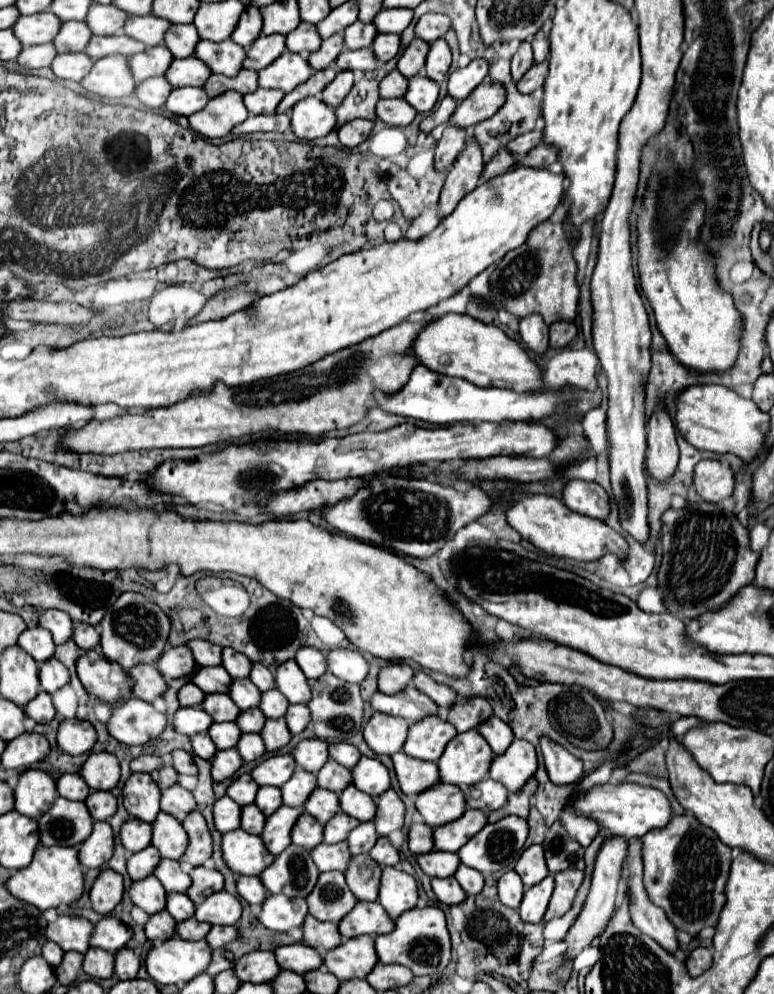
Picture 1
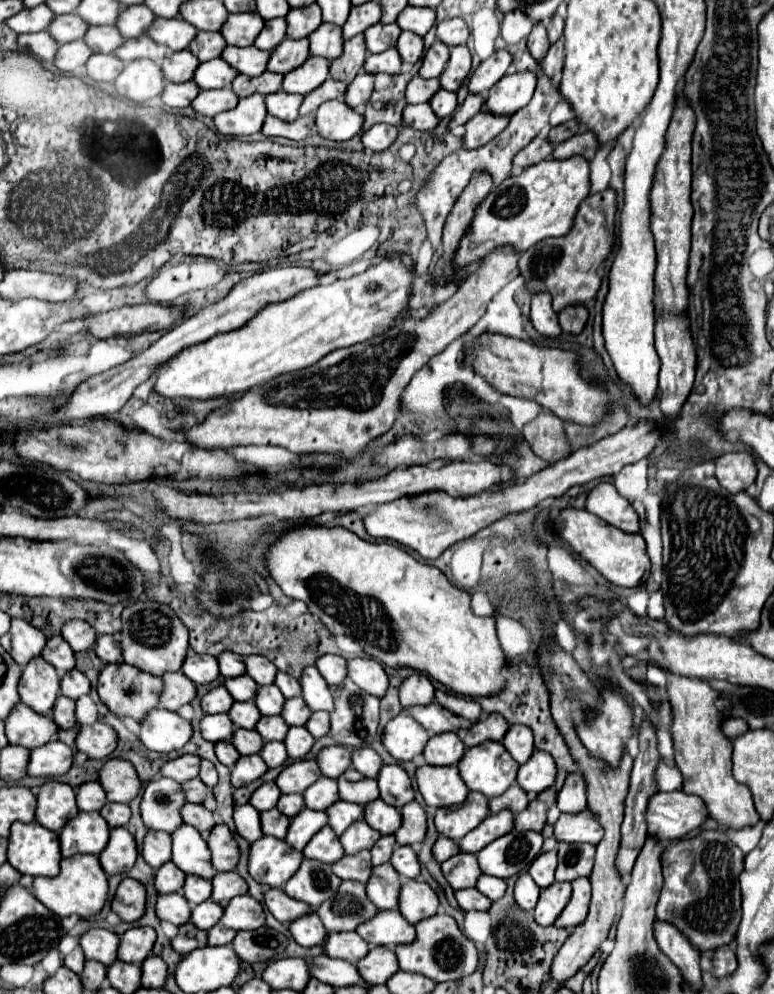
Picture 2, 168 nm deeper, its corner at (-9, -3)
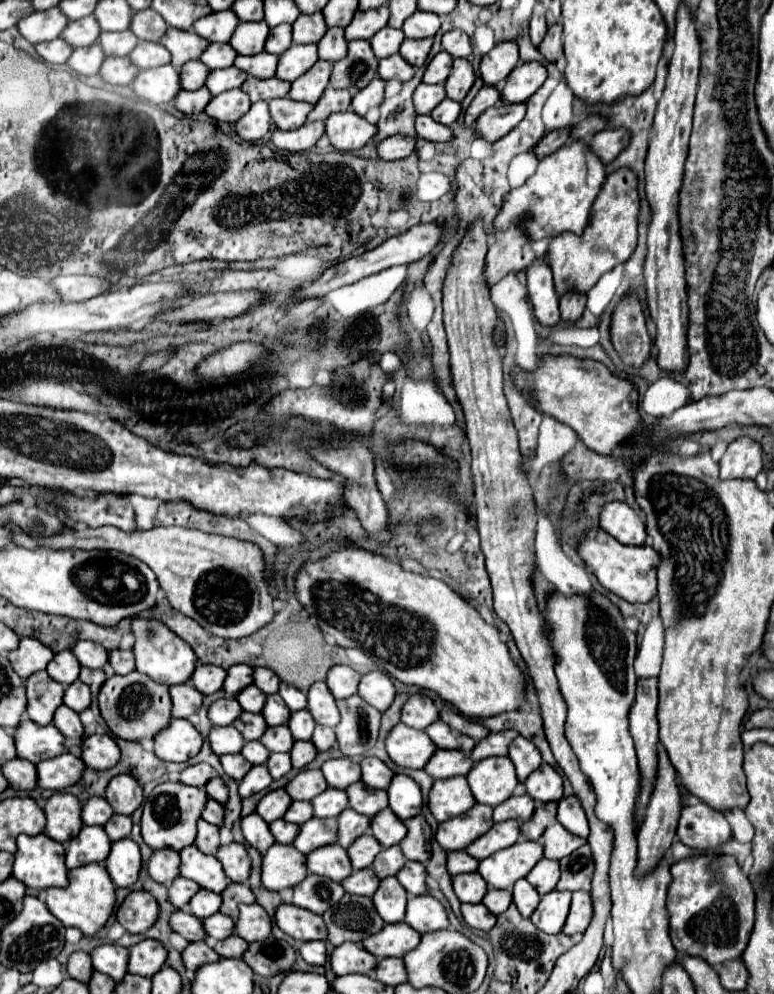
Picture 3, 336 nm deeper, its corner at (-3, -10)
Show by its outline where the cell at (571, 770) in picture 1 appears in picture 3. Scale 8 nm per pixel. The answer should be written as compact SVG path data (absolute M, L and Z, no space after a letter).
M564 797L558 803L558 821L576 837L588 839L588 819L576 797Z

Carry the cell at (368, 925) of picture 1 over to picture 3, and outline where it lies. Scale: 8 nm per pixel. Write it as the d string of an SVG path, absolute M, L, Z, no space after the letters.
M408 923L384 925L380 933L364 939L364 947L378 959L402 957L406 951L412 951L420 943L420 933L416 933Z

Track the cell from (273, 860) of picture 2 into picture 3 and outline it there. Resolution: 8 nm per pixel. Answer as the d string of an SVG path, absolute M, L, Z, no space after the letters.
M274 843L262 859L262 883L270 891L296 887L306 875L306 855L294 845Z

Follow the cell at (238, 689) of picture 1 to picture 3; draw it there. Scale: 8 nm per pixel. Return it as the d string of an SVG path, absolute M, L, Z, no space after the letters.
M276 693L276 695L268 695L262 715L270 727L276 727L276 725L288 723L290 709L288 709L288 705L284 705L284 701L280 701L280 695Z

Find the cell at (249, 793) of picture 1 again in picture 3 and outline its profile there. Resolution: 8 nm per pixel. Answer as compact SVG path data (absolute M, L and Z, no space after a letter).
M276 789L276 791L270 791L270 793L258 803L256 813L258 813L264 821L272 823L272 821L276 821L276 819L282 819L290 805L292 805L292 797L286 793L286 789Z

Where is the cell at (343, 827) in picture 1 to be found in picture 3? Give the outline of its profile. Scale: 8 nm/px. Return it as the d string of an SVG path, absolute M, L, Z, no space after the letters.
M364 835L360 837L360 841L354 841L352 847L348 849L348 855L350 855L350 861L352 861L352 867L354 871L360 871L360 869L366 869L372 865L374 857L382 851L382 845L376 841L374 835Z

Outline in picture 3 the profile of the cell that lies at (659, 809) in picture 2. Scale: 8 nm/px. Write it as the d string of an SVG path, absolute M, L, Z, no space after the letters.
M698 803L698 805L688 805L682 809L680 823L678 823L678 839L692 849L712 851L732 839L732 829L726 817L718 809L710 809L710 805L706 803Z

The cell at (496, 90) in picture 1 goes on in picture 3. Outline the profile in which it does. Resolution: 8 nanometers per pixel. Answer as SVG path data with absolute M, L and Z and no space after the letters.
M536 61L518 63L514 71L508 75L506 85L502 87L502 101L524 103L530 95L534 95L540 89L546 77L548 77L548 71L542 63L536 63Z

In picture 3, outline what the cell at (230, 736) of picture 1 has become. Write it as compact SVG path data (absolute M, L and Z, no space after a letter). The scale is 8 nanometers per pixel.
M248 741L248 743L244 745L244 749L242 749L242 755L244 755L250 763L254 763L254 765L262 765L262 763L268 761L270 751L268 751L260 741Z

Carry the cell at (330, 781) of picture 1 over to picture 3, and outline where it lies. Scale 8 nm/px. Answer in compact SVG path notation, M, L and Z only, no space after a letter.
M362 781L350 785L346 793L350 799L350 807L368 817L374 817L376 813L380 813L380 809L388 807L388 793L380 789L368 789Z

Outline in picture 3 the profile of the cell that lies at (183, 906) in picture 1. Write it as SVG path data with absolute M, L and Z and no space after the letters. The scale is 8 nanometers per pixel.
M216 913L216 915L208 917L208 919L204 919L202 923L204 923L204 929L206 929L208 937L214 939L214 941L234 935L234 919L228 917L228 915Z

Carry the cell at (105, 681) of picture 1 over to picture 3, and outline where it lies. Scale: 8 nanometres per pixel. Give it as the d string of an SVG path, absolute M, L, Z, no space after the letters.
M132 671L128 675L112 675L110 679L106 679L98 695L98 705L112 733L128 741L154 739L154 735L160 733L160 729L166 729L168 721L172 721L172 701L168 687L152 681L138 671Z

